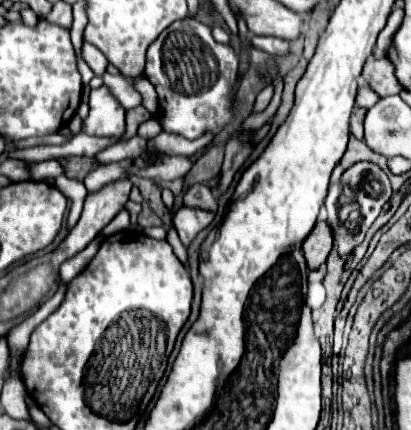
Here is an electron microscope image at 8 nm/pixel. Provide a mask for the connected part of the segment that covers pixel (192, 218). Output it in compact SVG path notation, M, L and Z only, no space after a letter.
M183 206L175 212L173 223L181 242L185 246L189 246L189 242L197 236L197 232L207 228L213 222L213 218L215 218L215 212Z

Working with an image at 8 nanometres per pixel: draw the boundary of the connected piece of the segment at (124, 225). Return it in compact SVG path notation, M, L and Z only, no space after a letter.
M123 210L101 230L101 234L103 236L111 236L113 232L121 232L121 230L127 230L127 228L129 228L129 212Z

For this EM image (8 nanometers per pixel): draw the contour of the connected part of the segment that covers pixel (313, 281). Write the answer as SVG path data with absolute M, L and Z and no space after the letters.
M317 269L310 271L307 276L308 291L305 295L305 303L312 309L320 308L326 299L326 291L323 285L324 273Z

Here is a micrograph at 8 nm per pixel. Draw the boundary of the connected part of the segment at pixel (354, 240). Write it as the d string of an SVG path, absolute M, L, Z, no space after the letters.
M355 162L353 166L349 166L345 172L341 172L331 180L325 208L327 208L327 220L335 236L335 250L341 256L347 256L359 242L363 242L367 228L381 214L381 208L389 198L391 198L389 178L377 164L371 162Z

